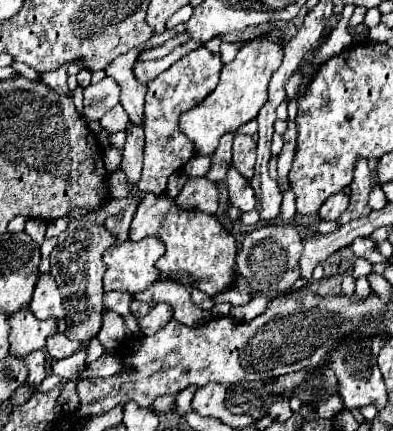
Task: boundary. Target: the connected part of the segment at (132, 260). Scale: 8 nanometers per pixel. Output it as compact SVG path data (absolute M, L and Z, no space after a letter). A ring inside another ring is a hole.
M144 238L140 242L126 240L116 248L106 250L104 292L122 290L138 294L148 290L160 276L154 262L164 254L158 238Z

